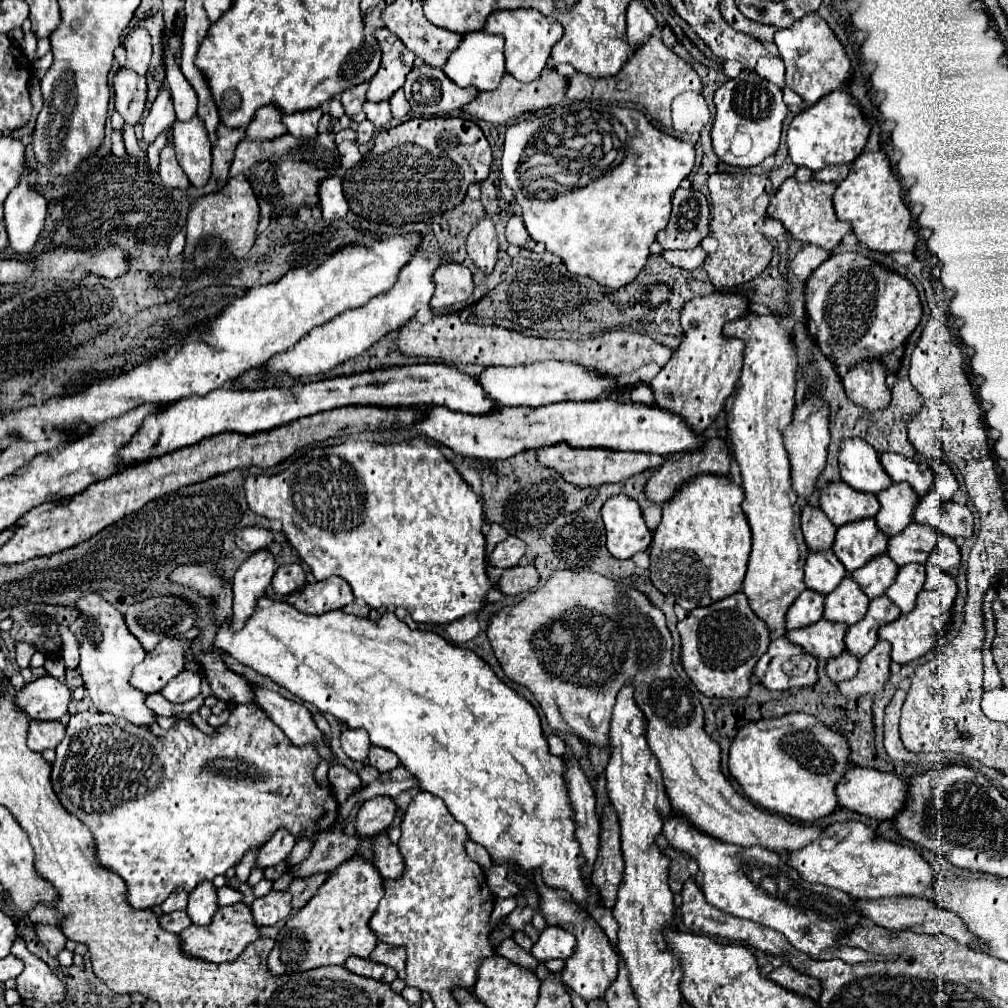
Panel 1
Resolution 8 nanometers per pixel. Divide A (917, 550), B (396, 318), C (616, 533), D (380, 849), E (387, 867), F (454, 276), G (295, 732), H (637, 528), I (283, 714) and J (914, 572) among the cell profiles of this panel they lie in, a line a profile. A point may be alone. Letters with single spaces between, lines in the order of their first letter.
A
B
C H
D E
F
G I
J

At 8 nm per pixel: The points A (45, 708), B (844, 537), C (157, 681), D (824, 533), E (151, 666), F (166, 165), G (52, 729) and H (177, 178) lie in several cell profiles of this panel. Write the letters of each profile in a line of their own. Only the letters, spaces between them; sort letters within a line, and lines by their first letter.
A
B
C E
D
F H
G

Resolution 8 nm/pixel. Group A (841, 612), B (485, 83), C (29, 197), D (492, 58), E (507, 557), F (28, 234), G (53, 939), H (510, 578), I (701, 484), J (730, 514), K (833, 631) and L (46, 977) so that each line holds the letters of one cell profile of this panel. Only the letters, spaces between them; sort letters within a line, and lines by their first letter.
A
B D
C F
E
G
H
I J
K
L

